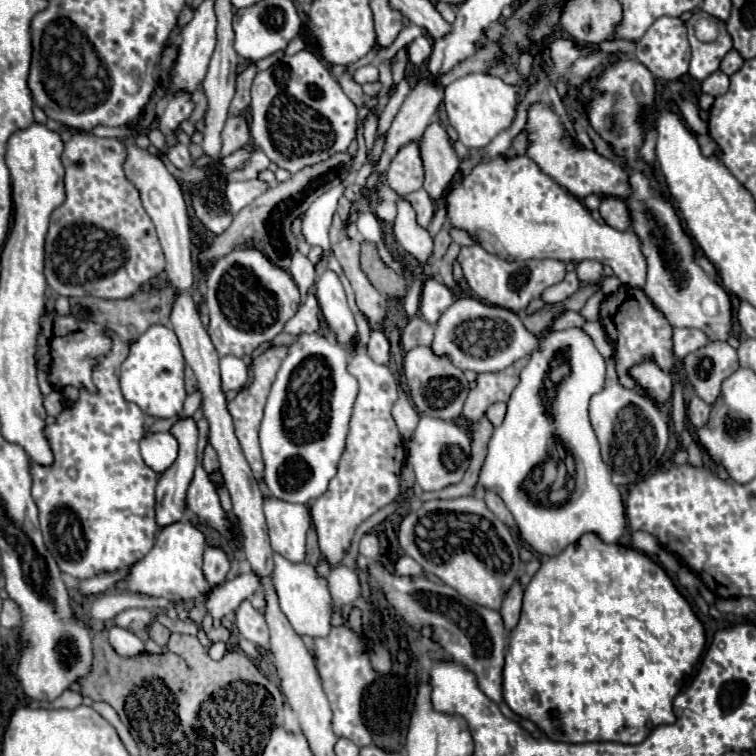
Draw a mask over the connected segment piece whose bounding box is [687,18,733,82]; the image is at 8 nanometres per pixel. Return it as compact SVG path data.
M693 18L687 20L687 28L689 28L689 42L693 48L693 58L689 64L689 76L693 80L705 80L709 74L713 74L715 70L719 70L719 64L723 60L723 56L733 48L731 36L725 30L725 24L717 20L717 40L715 42L701 42L695 38L693 32Z

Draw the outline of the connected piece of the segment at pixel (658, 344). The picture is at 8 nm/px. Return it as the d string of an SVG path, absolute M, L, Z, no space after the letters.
M619 286L613 294L609 294L601 302L601 324L605 328L607 338L613 344L613 360L615 360L615 370L619 376L619 382L649 398L649 392L643 386L637 386L635 378L629 374L629 370L641 362L655 362L661 370L671 372L673 368L673 328L669 326L667 318L649 302L643 290L631 288L631 286Z

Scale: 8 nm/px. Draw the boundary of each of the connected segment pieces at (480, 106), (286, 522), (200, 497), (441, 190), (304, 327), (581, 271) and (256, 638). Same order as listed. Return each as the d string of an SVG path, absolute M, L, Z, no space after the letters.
M467 74L451 82L443 92L443 104L449 122L457 130L459 140L469 150L485 148L499 134L499 130L507 130L515 118L517 102L519 102L517 86L509 86L501 78L489 74Z
M271 496L265 500L263 508L273 552L281 554L289 562L303 562L305 534L311 526L307 506L283 502Z
M201 462L195 468L193 482L189 484L189 490L187 490L187 504L193 514L207 520L209 526L213 526L217 532L221 532L229 540L229 518L223 512L215 486L209 480L207 472L203 470Z
M437 120L431 122L425 128L419 146L421 146L421 160L425 170L423 188L429 192L433 200L443 198L459 170L459 158L453 150L453 142L447 136L443 124Z
M309 292L301 304L301 308L297 310L297 314L287 320L285 324L285 332L287 334L311 334L311 332L317 332L319 330L319 322L317 320L317 314L319 314L319 304L317 304L317 298L313 292Z
M583 260L577 264L575 274L585 284L595 284L603 276L603 266L597 260Z
M249 600L241 602L241 606L235 610L235 626L241 636L257 644L259 648L269 652L269 628L261 612L257 612Z

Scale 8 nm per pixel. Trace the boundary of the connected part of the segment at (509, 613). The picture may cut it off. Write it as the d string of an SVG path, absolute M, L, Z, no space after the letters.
M515 582L511 586L511 590L507 592L503 606L499 610L503 622L505 622L505 632L509 634L513 630L513 626L517 626L519 622L519 612L521 612L521 598L523 598L523 586L519 582Z

